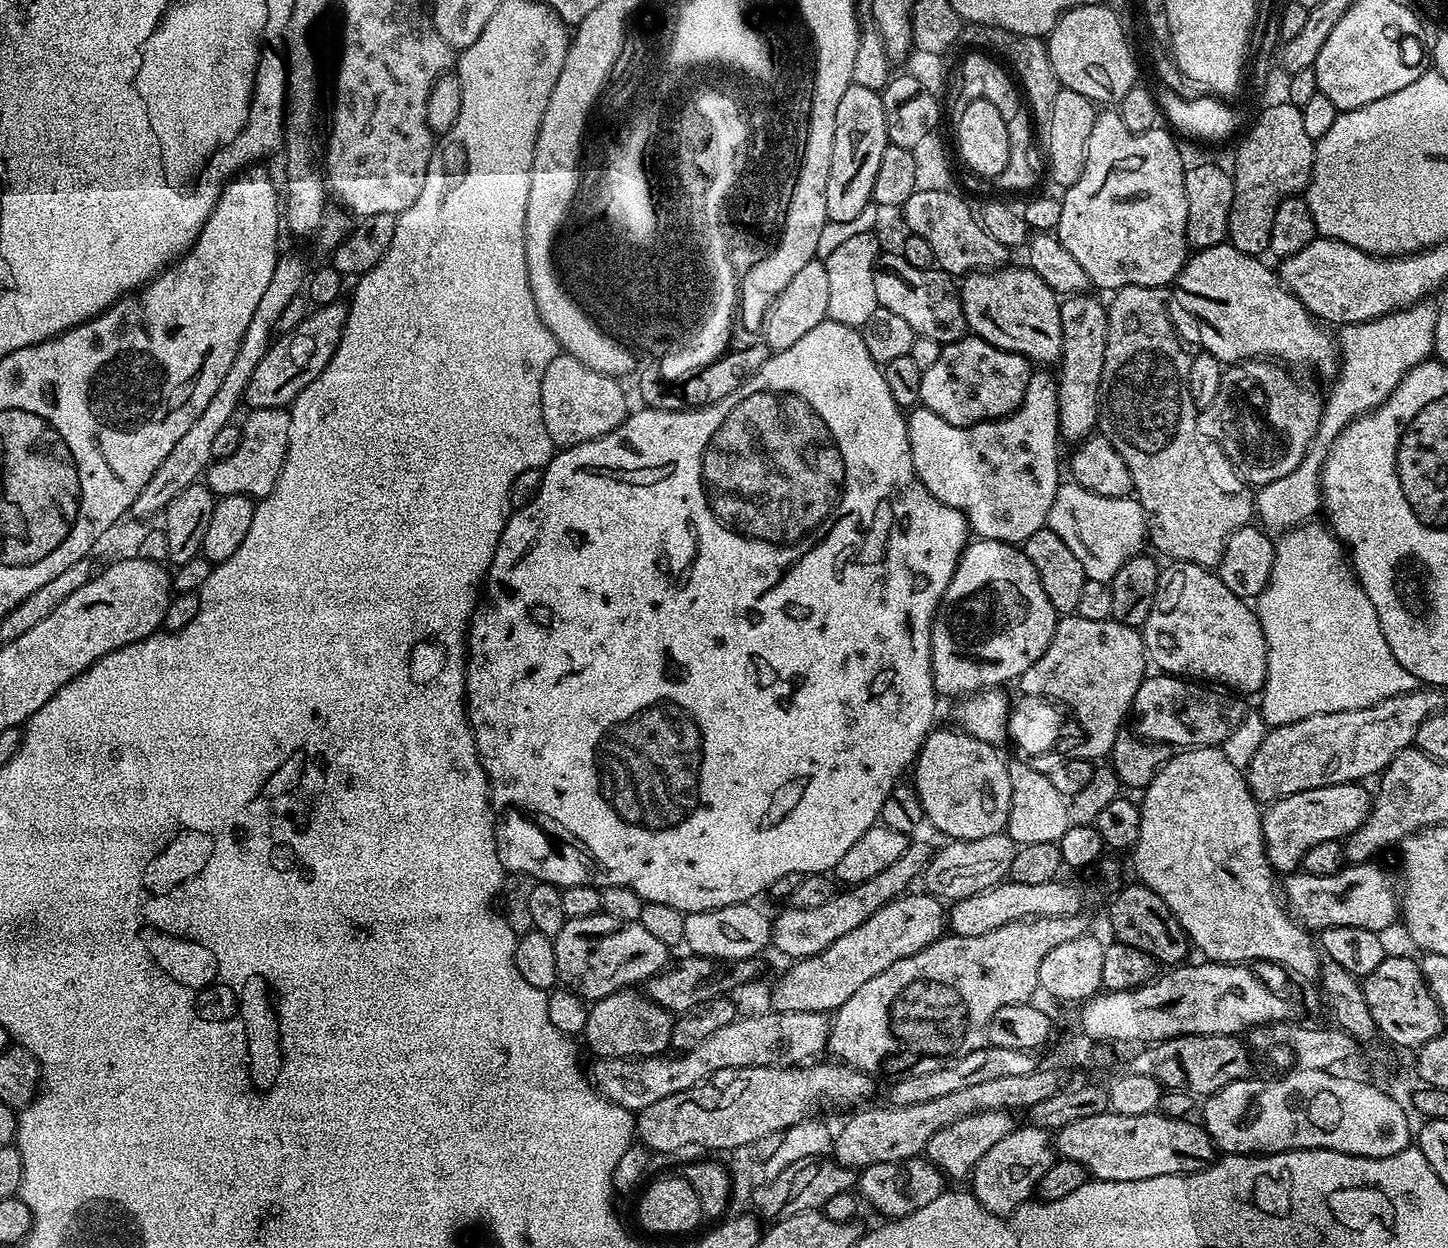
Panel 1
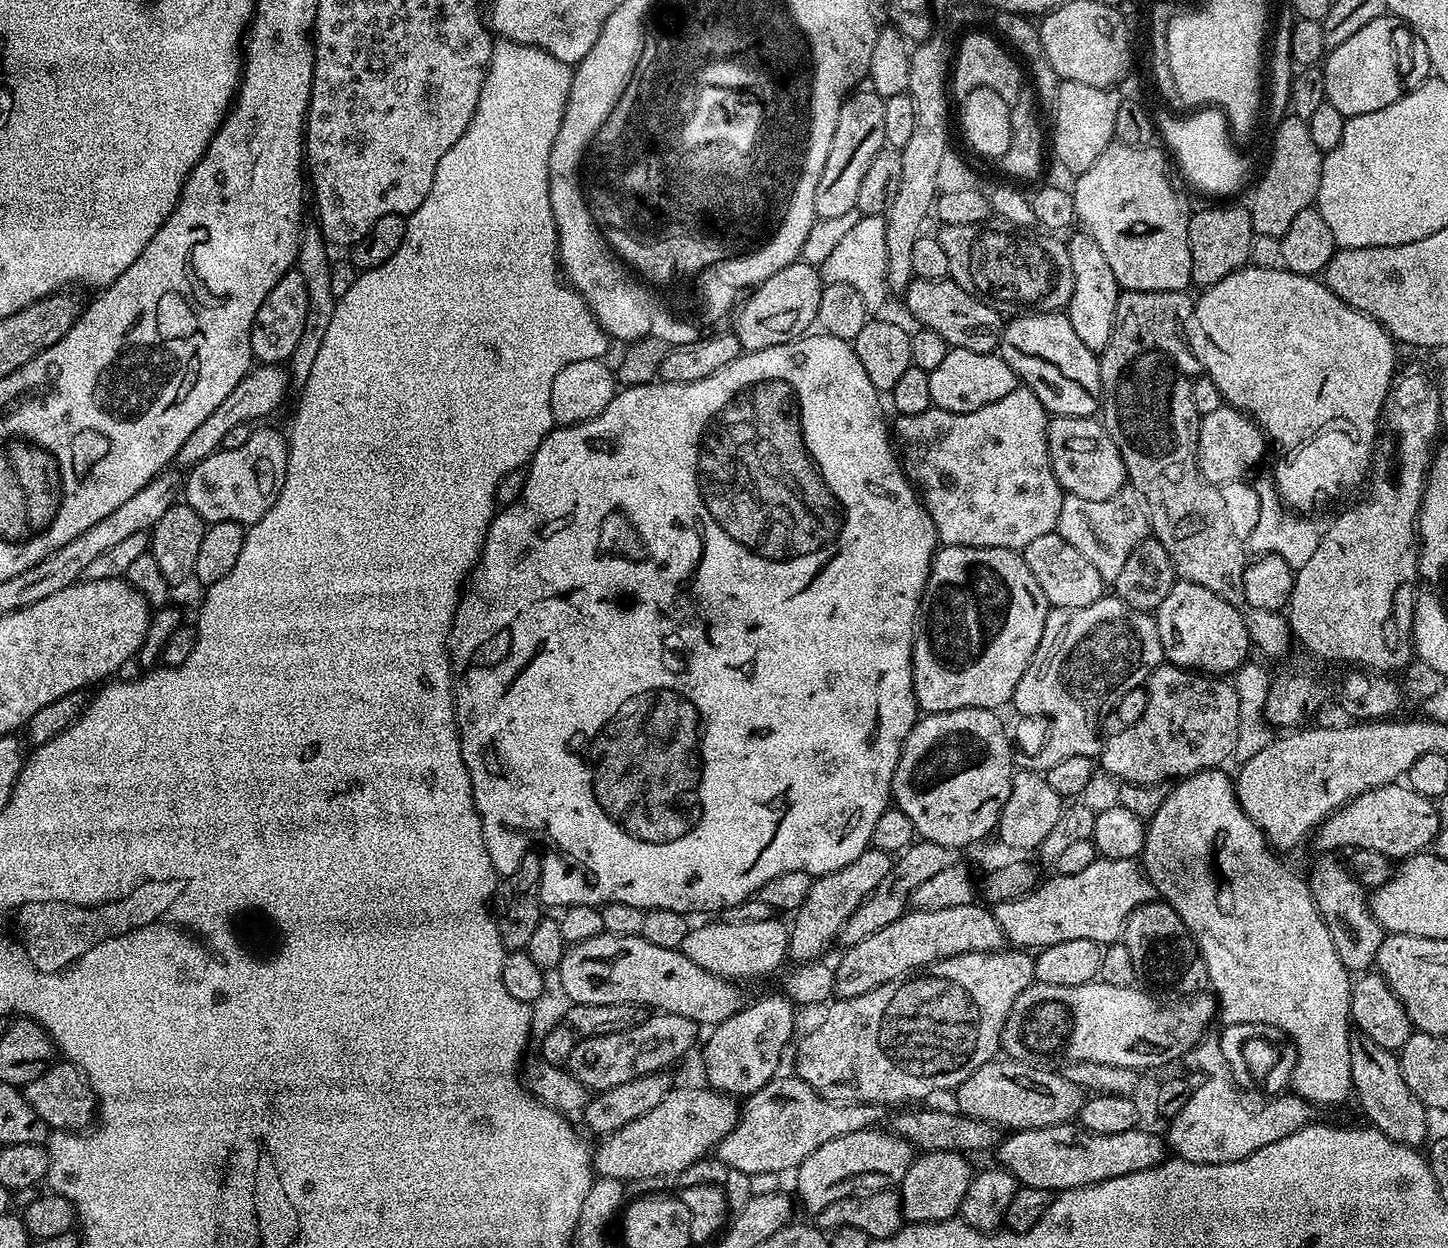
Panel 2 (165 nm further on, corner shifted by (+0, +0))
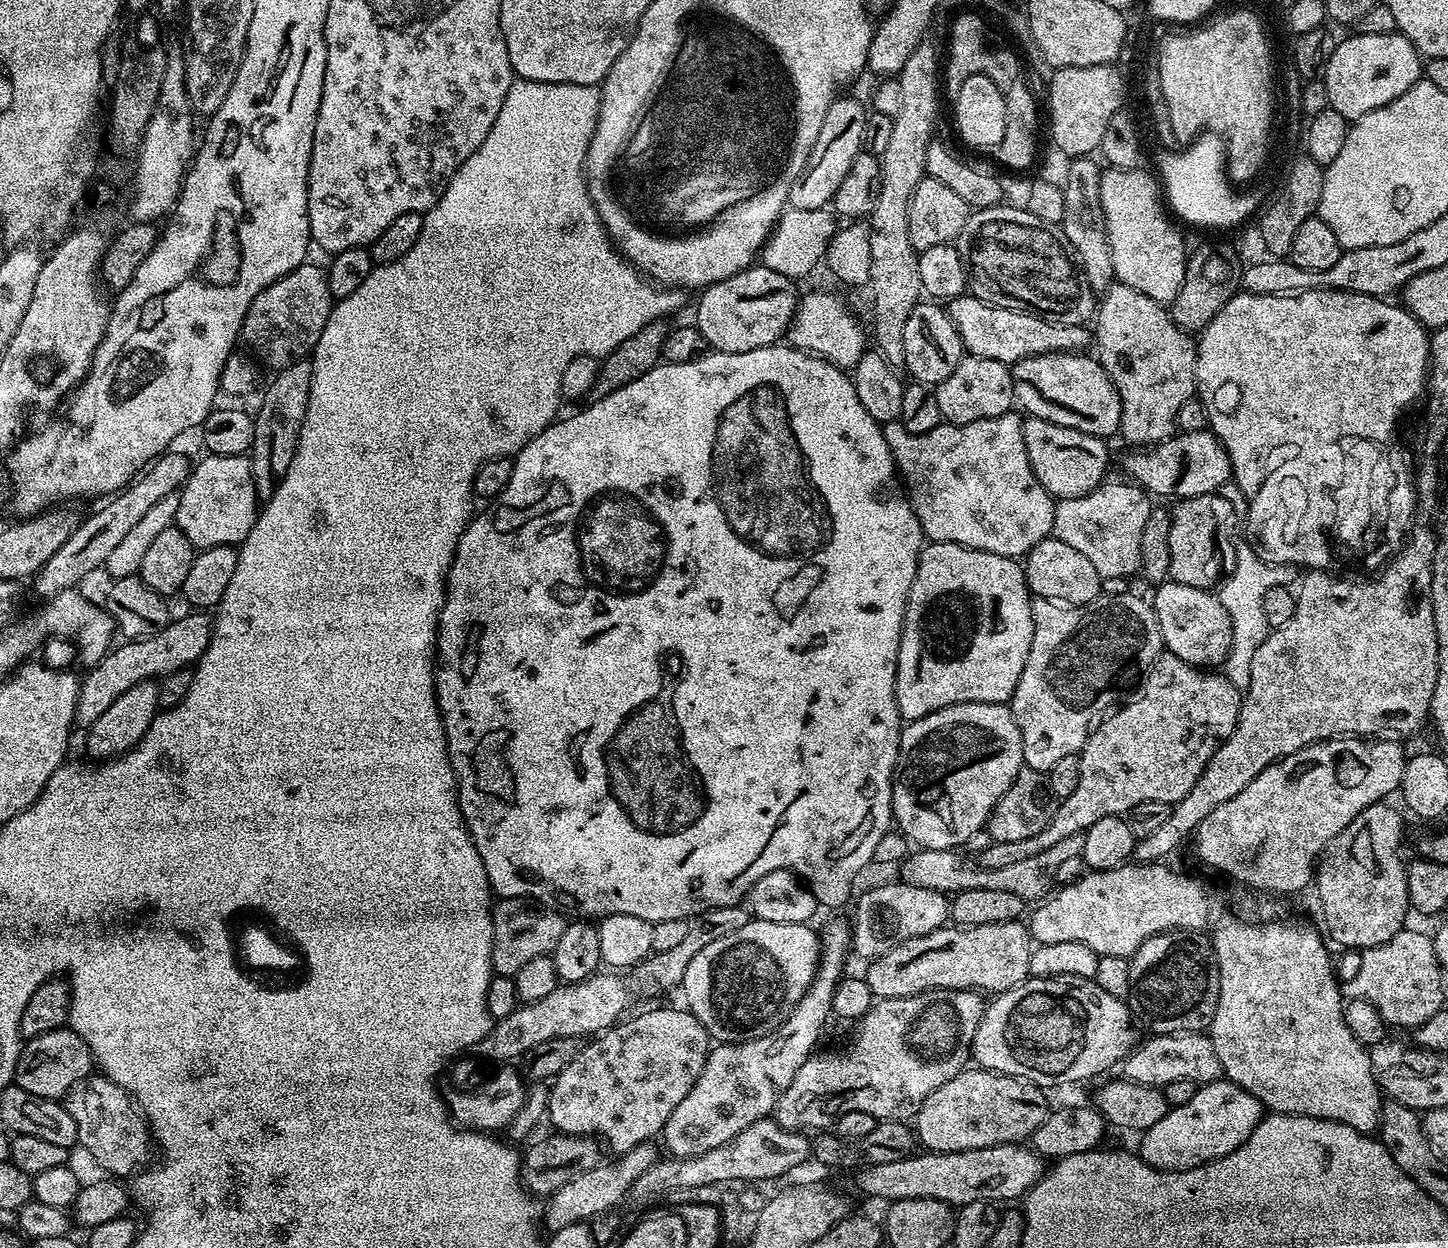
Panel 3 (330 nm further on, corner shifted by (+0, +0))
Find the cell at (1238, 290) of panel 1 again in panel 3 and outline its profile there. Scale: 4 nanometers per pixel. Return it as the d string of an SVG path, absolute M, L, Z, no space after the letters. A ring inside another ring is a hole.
M1309 288L1306 292L1297 292L1286 296L1271 296L1270 294L1258 294L1257 292L1245 292L1243 290L1236 293L1230 298L1230 302L1226 302L1226 306L1222 306L1222 310L1218 310L1218 314L1214 314L1214 318L1204 327L1204 331L1199 333L1198 343L1196 345L1196 391L1198 398L1204 404L1204 409L1208 411L1208 428L1212 433L1220 439L1220 444L1226 450L1226 454L1232 463L1232 480L1239 486L1244 495L1244 504L1248 508L1248 532L1251 543L1254 545L1257 552L1264 557L1270 564L1295 564L1303 566L1308 570L1320 570L1325 567L1326 557L1322 554L1319 546L1326 539L1326 533L1333 525L1332 512L1334 506L1332 504L1332 492L1334 486L1338 486L1340 481L1340 448L1338 442L1344 436L1376 436L1383 438L1388 436L1388 432L1398 432L1400 415L1415 402L1416 399L1423 397L1426 392L1426 381L1428 378L1428 370L1430 361L1428 359L1428 344L1430 341L1429 329L1425 328L1419 320L1415 320L1411 312L1399 303L1388 304L1387 299L1378 296L1367 296L1366 294L1358 294L1357 292L1343 292L1342 290L1334 290L1333 288Z

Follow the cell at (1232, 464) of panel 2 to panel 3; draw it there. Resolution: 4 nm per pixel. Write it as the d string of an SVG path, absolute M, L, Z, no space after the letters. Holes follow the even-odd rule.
M1210 430L1180 432L1161 444L1153 444L1147 450L1128 450L1122 460L1124 472L1131 483L1145 492L1171 498L1194 498L1219 493L1223 484L1232 480L1232 463L1221 446L1220 439Z

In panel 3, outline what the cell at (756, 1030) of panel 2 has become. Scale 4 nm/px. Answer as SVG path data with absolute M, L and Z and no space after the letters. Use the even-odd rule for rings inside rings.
M830 921L824 932L822 928L819 938L820 965L816 967L806 994L802 994L790 1018L768 1036L741 1044L717 1043L709 1051L706 1066L702 1066L702 1074L698 1074L698 1082L690 1086L690 1094L686 1094L686 1098L674 1106L674 1114L670 1114L664 1123L662 1141L668 1147L669 1157L706 1154L706 1150L714 1150L730 1142L730 1138L742 1134L746 1126L775 1113L776 1104L782 1094L786 1094L786 1086L794 1082L794 1074L798 1074L802 1062L806 1062L817 1051L816 1043L828 1024L828 1016L833 1015L834 994L845 975L844 959L850 956L852 947L849 921Z

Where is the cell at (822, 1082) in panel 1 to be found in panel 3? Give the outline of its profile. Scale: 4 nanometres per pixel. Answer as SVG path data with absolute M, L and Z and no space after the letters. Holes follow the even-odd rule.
M652 1142L639 1144L634 1146L634 1150L623 1153L617 1159L620 1160L617 1164L601 1162L582 1174L572 1176L570 1182L553 1192L547 1201L542 1212L543 1223L547 1227L549 1224L552 1232L557 1232L571 1224L591 1221L591 1216L600 1216L603 1212L610 1211L619 1200L621 1203L627 1197L630 1186L636 1181L638 1174L646 1174L646 1170L650 1170L650 1166L656 1163L658 1153L654 1145Z

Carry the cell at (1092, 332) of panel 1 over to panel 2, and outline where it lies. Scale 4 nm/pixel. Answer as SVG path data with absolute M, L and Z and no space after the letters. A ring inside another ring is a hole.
M1076 231L1066 240L1070 254L1070 270L1074 270L1074 292L1070 294L1066 315L1070 318L1070 326L1074 326L1074 334L1078 334L1082 342L1086 342L1089 350L1099 354L1110 342L1122 289L1118 278L1114 278L1114 270L1110 270L1110 262L1106 262L1102 255L1098 242L1094 242L1089 232Z

